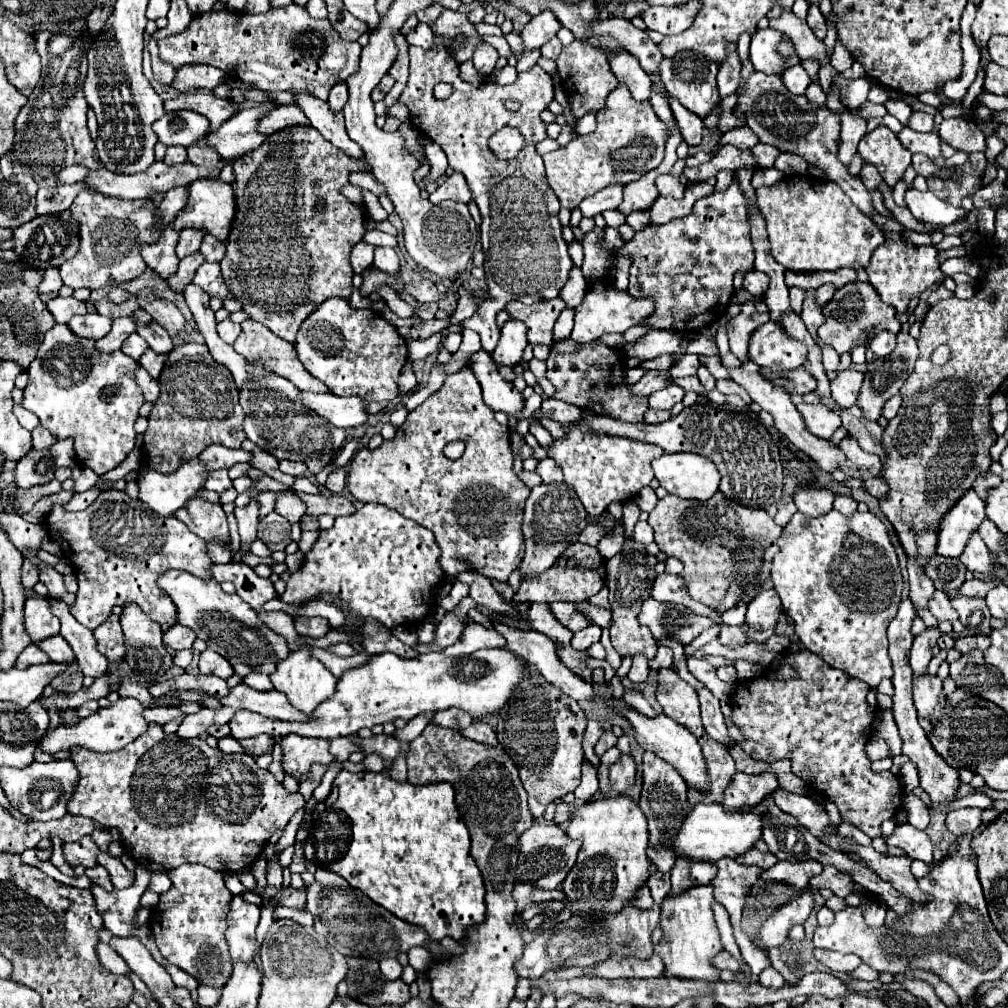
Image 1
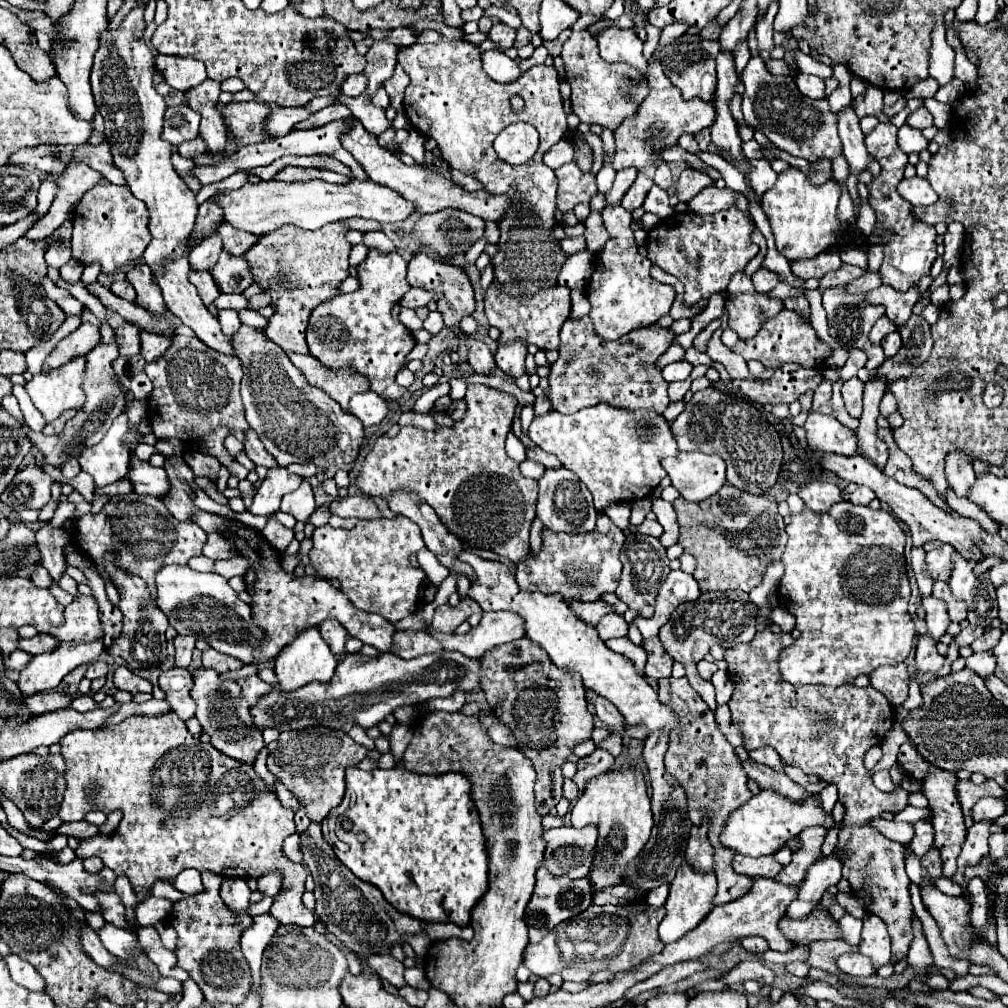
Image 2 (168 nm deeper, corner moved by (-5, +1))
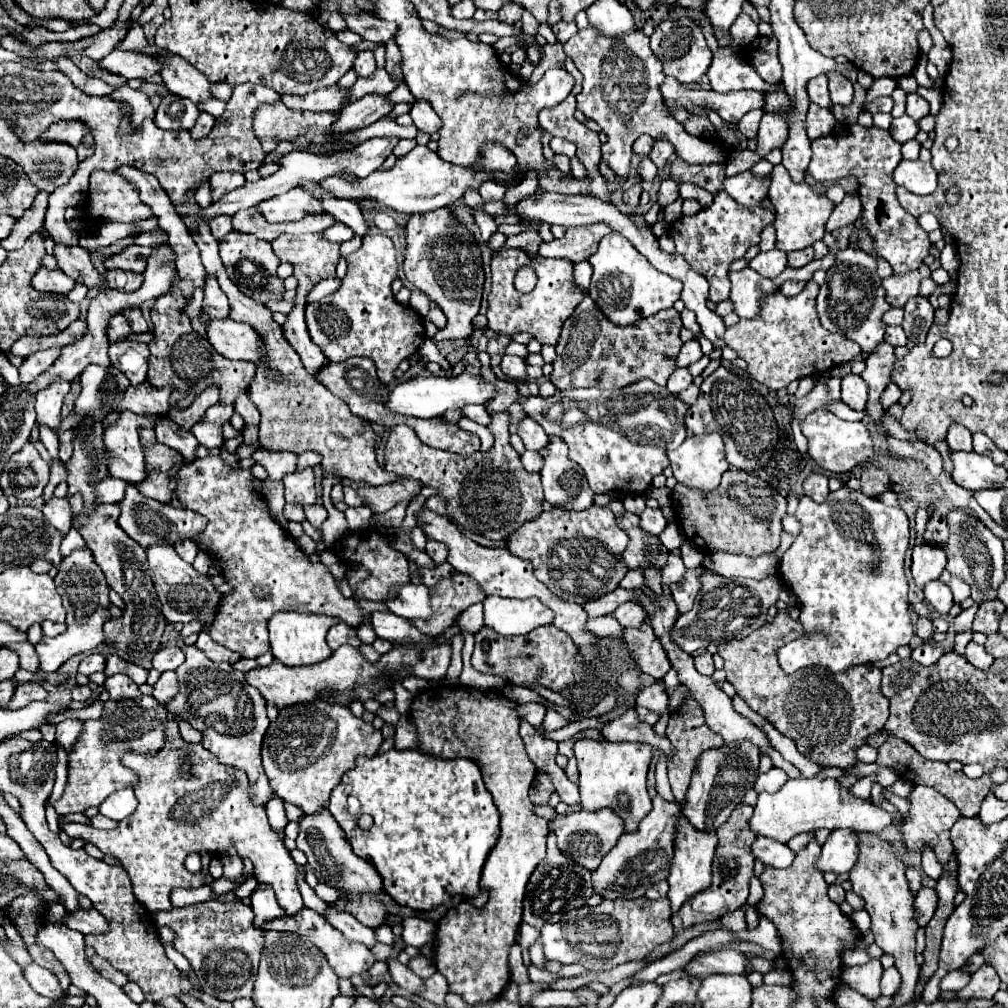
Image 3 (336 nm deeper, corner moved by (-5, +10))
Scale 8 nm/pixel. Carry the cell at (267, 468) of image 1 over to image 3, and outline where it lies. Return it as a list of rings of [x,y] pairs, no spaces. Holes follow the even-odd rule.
[[[242,393],[242,397],[238,397],[238,401],[234,403],[236,413],[240,413],[246,421],[246,425],[258,425],[260,423],[260,413],[256,409],[256,405],[250,401],[248,393]]]

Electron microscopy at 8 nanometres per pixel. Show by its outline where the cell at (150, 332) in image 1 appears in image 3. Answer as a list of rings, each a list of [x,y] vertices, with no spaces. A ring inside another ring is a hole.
[[[56,243],[54,245],[54,259],[58,261],[58,267],[74,281],[82,281],[90,289],[92,287],[100,289],[104,285],[100,273],[92,267],[88,251],[82,249],[80,245],[68,247],[64,243]]]

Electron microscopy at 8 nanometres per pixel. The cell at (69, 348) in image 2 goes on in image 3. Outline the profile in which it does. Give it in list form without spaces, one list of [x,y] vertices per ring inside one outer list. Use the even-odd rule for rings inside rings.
[[[52,347],[52,349],[46,349],[46,351],[38,351],[38,353],[32,353],[30,357],[26,357],[26,359],[22,361],[22,365],[18,367],[22,383],[34,381],[34,379],[36,379],[40,373],[44,373],[58,357],[60,357],[60,347]]]

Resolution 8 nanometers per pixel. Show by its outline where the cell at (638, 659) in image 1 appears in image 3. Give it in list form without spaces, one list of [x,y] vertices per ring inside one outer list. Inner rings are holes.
[[[670,553],[668,561],[666,561],[664,569],[662,569],[662,585],[680,581],[680,579],[684,577],[684,573],[686,573],[686,567],[684,567],[684,563],[682,563],[682,557]]]

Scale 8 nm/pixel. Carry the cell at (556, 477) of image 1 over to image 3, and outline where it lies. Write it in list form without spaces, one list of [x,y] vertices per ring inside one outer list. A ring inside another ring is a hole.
[[[524,417],[520,423],[518,423],[518,435],[520,439],[524,441],[526,449],[532,449],[532,451],[540,451],[542,445],[548,445],[548,435],[544,433],[544,429],[530,417]]]

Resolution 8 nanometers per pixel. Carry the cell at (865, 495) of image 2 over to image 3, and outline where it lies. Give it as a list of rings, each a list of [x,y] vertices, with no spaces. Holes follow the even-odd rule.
[[[870,465],[870,469],[866,469],[866,471],[862,471],[860,481],[862,481],[862,491],[866,495],[872,495],[872,497],[888,491],[888,487],[892,483],[890,475],[886,471],[874,467],[874,465]]]

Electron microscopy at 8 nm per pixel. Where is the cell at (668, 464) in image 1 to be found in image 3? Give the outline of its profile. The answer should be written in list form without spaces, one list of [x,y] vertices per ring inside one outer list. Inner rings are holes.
[[[718,433],[686,437],[684,443],[678,449],[668,451],[668,459],[670,459],[670,467],[672,467],[674,477],[678,479],[678,483],[688,485],[688,487],[696,487],[700,491],[714,491],[720,483],[722,473],[730,467],[728,461],[726,461],[724,441]]]

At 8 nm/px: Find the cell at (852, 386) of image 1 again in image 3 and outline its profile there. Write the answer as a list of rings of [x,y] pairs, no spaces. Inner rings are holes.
[[[846,375],[842,379],[842,401],[854,411],[864,411],[868,401],[868,385],[860,375]]]

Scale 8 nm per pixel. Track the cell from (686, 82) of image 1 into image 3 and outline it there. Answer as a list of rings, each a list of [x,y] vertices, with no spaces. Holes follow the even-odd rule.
[[[682,17],[676,21],[662,21],[650,35],[650,47],[652,47],[652,53],[662,61],[664,75],[674,77],[680,83],[698,81],[712,63],[712,51],[706,45],[702,29],[688,17]]]

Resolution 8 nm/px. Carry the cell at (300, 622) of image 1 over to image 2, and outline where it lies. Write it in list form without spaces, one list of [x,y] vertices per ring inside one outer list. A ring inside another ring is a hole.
[[[326,620],[322,624],[318,624],[318,630],[322,634],[322,638],[326,640],[326,644],[330,646],[330,650],[338,656],[344,654],[344,644],[346,644],[346,636],[348,632],[344,630],[344,626],[338,620]]]

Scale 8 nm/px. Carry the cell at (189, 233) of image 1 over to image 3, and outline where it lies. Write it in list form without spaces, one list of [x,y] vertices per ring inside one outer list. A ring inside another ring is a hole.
[[[218,171],[218,173],[212,173],[212,177],[210,177],[212,199],[218,201],[226,193],[230,193],[232,189],[242,187],[244,183],[246,183],[246,179],[244,179],[242,173],[234,173],[234,171]]]

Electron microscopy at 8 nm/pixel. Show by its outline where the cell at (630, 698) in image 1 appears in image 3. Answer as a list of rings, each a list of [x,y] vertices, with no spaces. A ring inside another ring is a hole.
[[[604,615],[604,617],[598,617],[598,619],[588,619],[586,625],[584,625],[586,631],[594,633],[594,635],[610,635],[610,637],[616,637],[616,635],[622,635],[622,627],[614,621],[612,615]]]

